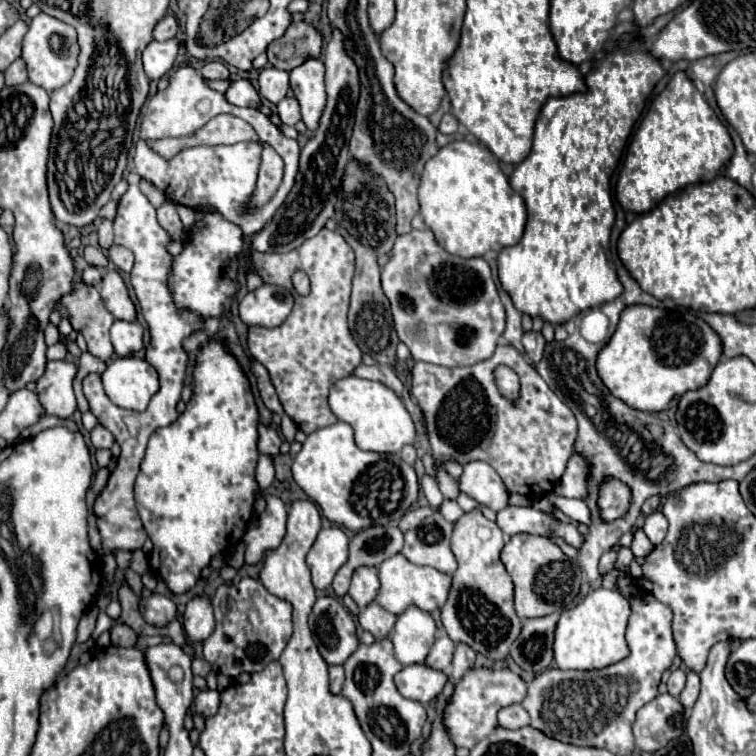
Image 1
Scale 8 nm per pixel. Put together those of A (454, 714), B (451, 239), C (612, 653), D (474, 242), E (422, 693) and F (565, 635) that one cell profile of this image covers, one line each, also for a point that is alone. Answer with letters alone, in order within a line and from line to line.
A
B D
C F
E

